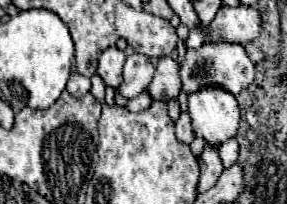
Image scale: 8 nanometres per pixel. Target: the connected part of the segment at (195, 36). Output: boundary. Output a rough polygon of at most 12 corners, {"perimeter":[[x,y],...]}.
{"perimeter":[[191,30],[187,48],[198,49],[207,36],[200,30]]}

